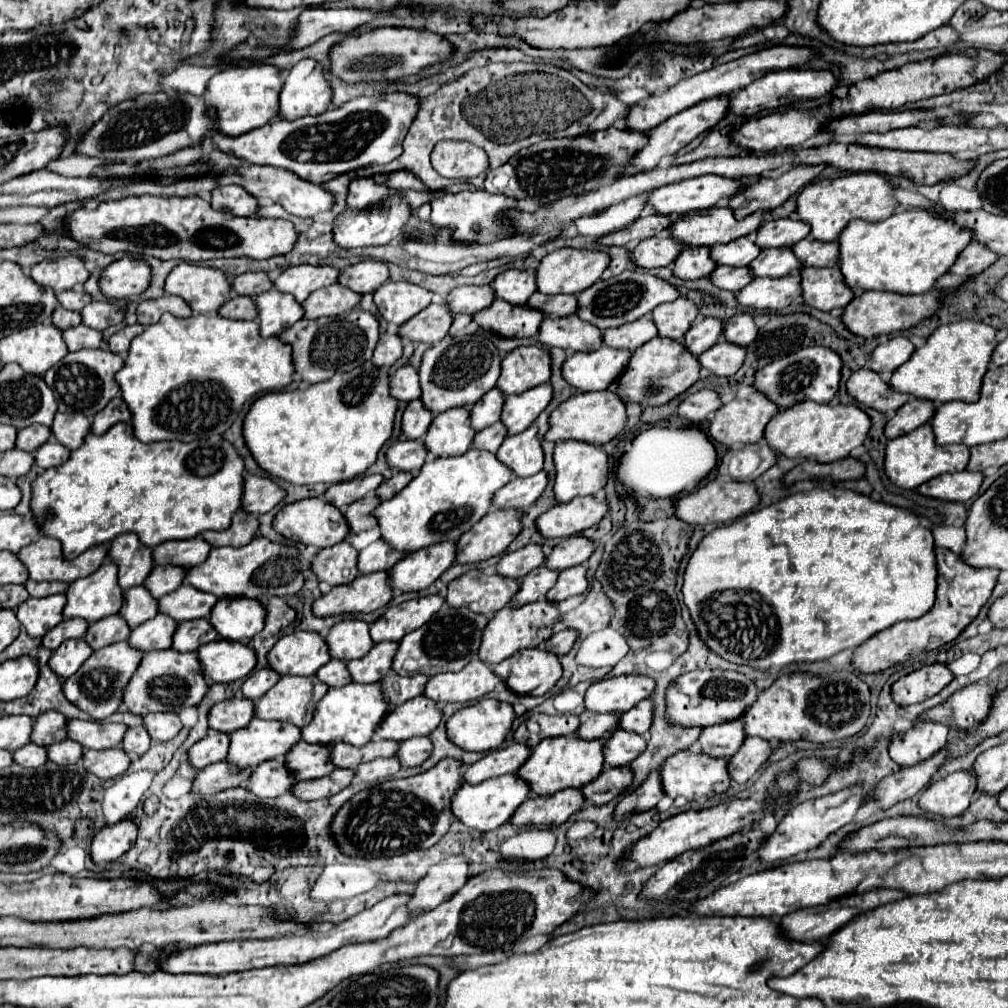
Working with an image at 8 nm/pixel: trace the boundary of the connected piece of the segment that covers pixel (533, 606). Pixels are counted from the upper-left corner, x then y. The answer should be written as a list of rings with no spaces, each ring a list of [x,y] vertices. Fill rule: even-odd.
[[[538,600],[538,602],[530,602],[524,604],[522,608],[502,608],[498,610],[490,622],[486,624],[486,634],[482,634],[482,646],[478,648],[478,658],[482,662],[488,662],[490,666],[506,660],[508,656],[516,654],[518,650],[524,648],[536,648],[540,644],[544,644],[550,636],[552,636],[552,626],[558,622],[558,608],[556,604],[550,604],[546,600]]]

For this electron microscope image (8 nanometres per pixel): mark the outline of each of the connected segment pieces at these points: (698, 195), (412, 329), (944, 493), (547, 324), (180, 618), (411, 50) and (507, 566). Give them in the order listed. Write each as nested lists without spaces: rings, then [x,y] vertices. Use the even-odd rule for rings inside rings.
[[[706,174],[702,178],[688,178],[676,184],[660,186],[648,194],[646,204],[650,204],[660,216],[682,216],[686,212],[712,208],[718,200],[730,198],[738,188],[740,180]]]
[[[430,304],[426,310],[404,322],[398,328],[398,336],[408,338],[412,342],[440,342],[448,334],[448,328],[452,324],[450,310],[446,308],[446,304]]]
[[[968,470],[942,474],[930,482],[924,482],[920,488],[916,488],[916,492],[944,502],[968,502],[978,494],[982,478],[982,474],[974,474]]]
[[[548,316],[542,320],[538,340],[546,348],[562,348],[574,352],[594,352],[602,346],[602,330],[572,316]]]
[[[182,584],[178,586],[178,590],[158,600],[158,612],[174,618],[176,622],[186,622],[196,618],[208,618],[214,602],[218,602],[214,594],[206,594],[202,590],[194,590],[194,586],[190,584]]]
[[[376,28],[372,32],[360,34],[360,36],[348,36],[340,44],[336,44],[330,52],[332,58],[332,74],[340,76],[346,82],[372,82],[372,80],[404,80],[410,74],[418,74],[424,66],[436,64],[440,60],[446,60],[448,54],[454,50],[454,46],[436,32],[422,32],[412,28]]]
[[[528,544],[516,552],[510,552],[506,556],[500,558],[500,562],[496,564],[496,574],[504,576],[504,578],[512,578],[512,580],[520,580],[522,576],[526,576],[530,570],[538,568],[544,564],[544,552],[540,544]]]

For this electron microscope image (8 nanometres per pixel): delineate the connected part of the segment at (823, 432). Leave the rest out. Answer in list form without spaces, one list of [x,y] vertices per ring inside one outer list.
[[[800,402],[784,412],[778,412],[764,430],[764,440],[774,452],[786,458],[806,458],[816,462],[836,462],[846,458],[854,448],[858,448],[870,430],[870,418],[854,404],[816,404]]]

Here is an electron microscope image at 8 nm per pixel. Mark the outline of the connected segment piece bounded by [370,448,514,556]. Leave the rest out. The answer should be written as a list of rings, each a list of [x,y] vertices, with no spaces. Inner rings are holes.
[[[470,448],[462,456],[432,458],[404,490],[384,500],[370,514],[378,520],[380,538],[406,556],[430,544],[456,542],[488,512],[494,492],[512,478],[514,474],[494,454]]]

